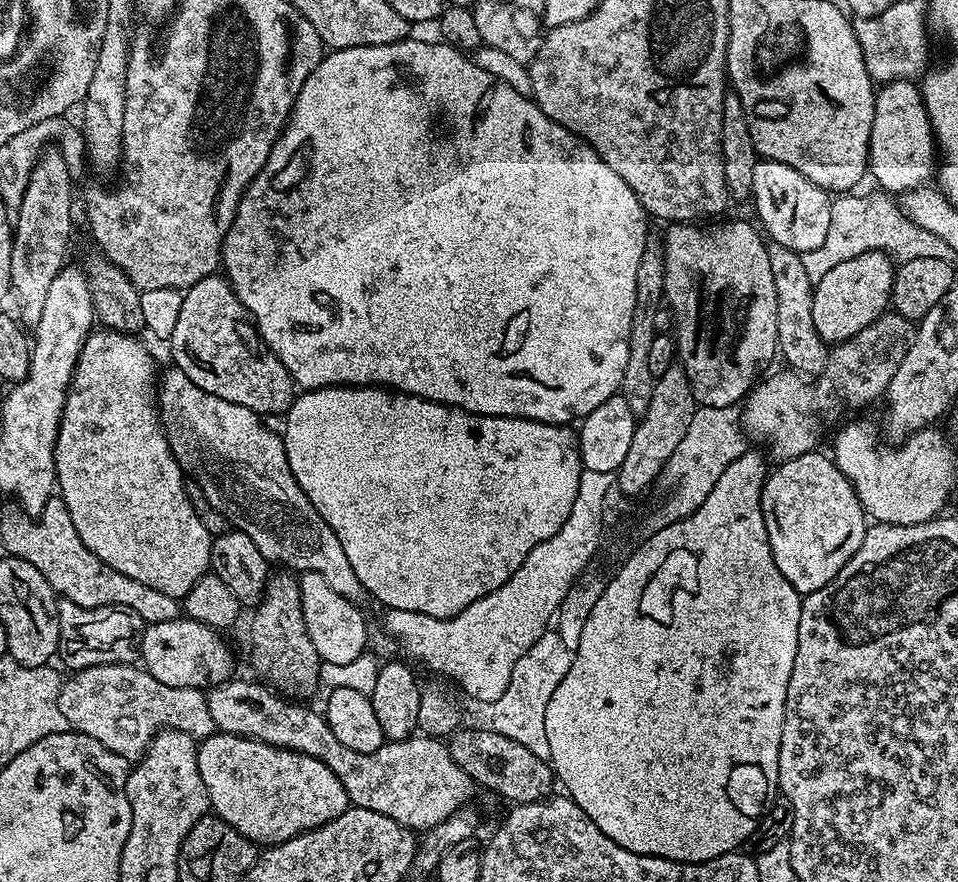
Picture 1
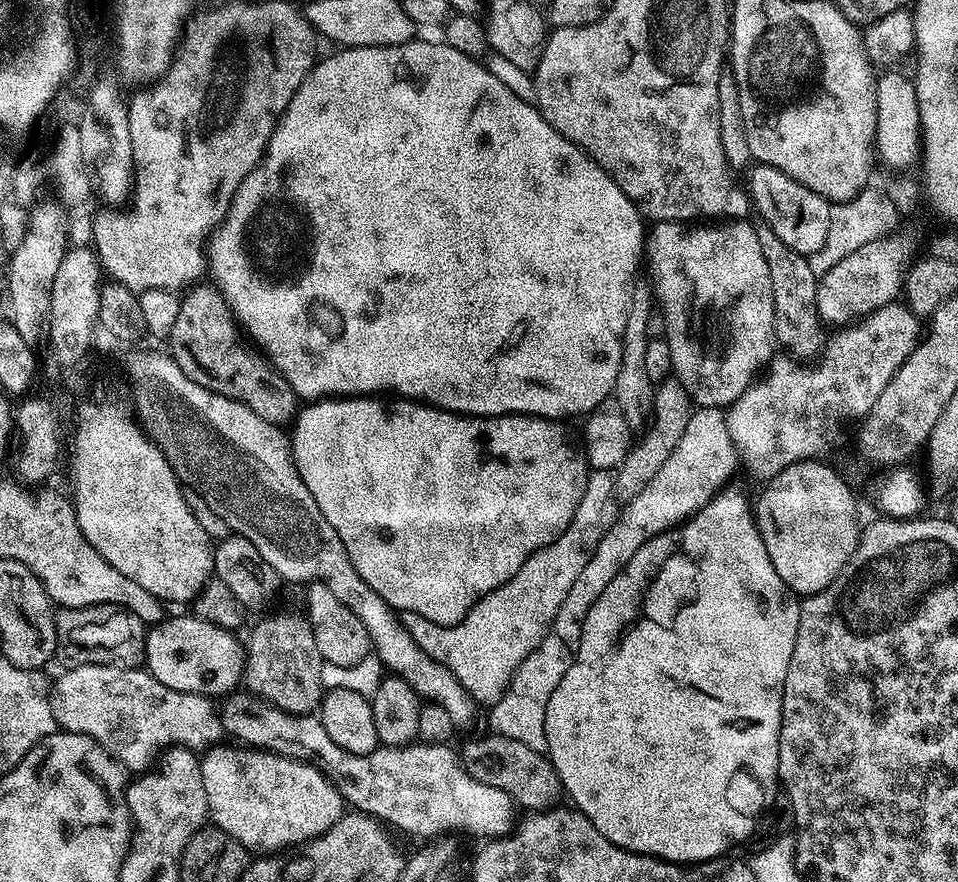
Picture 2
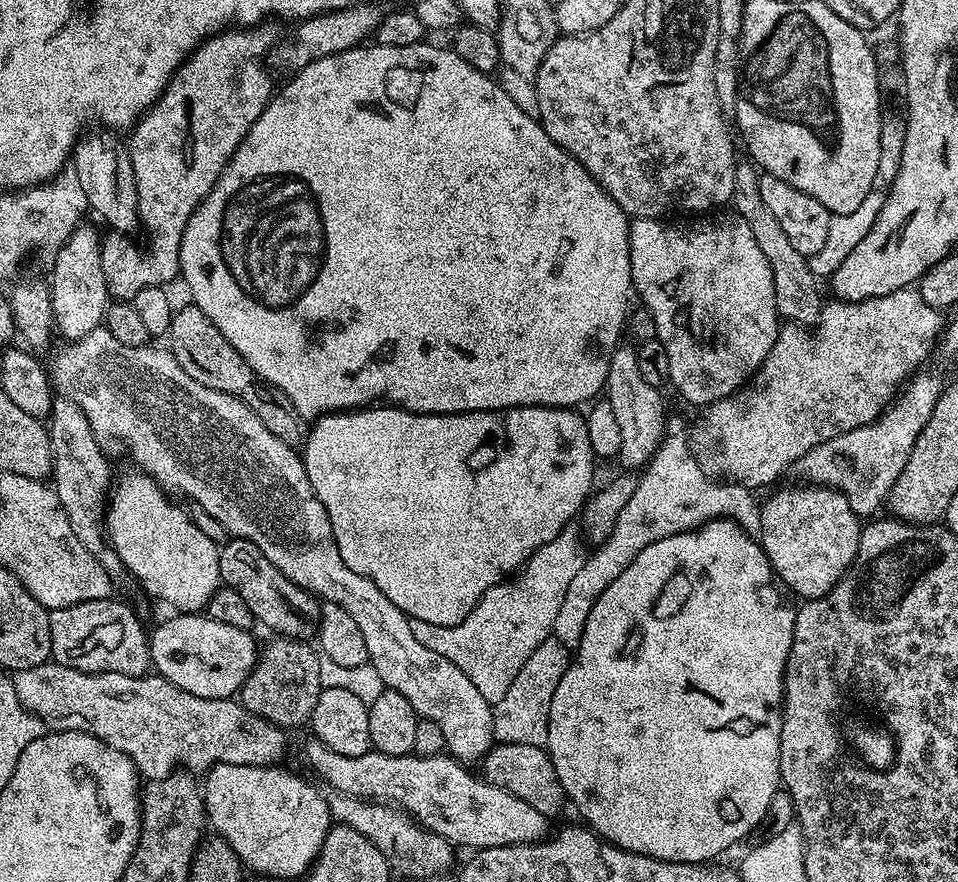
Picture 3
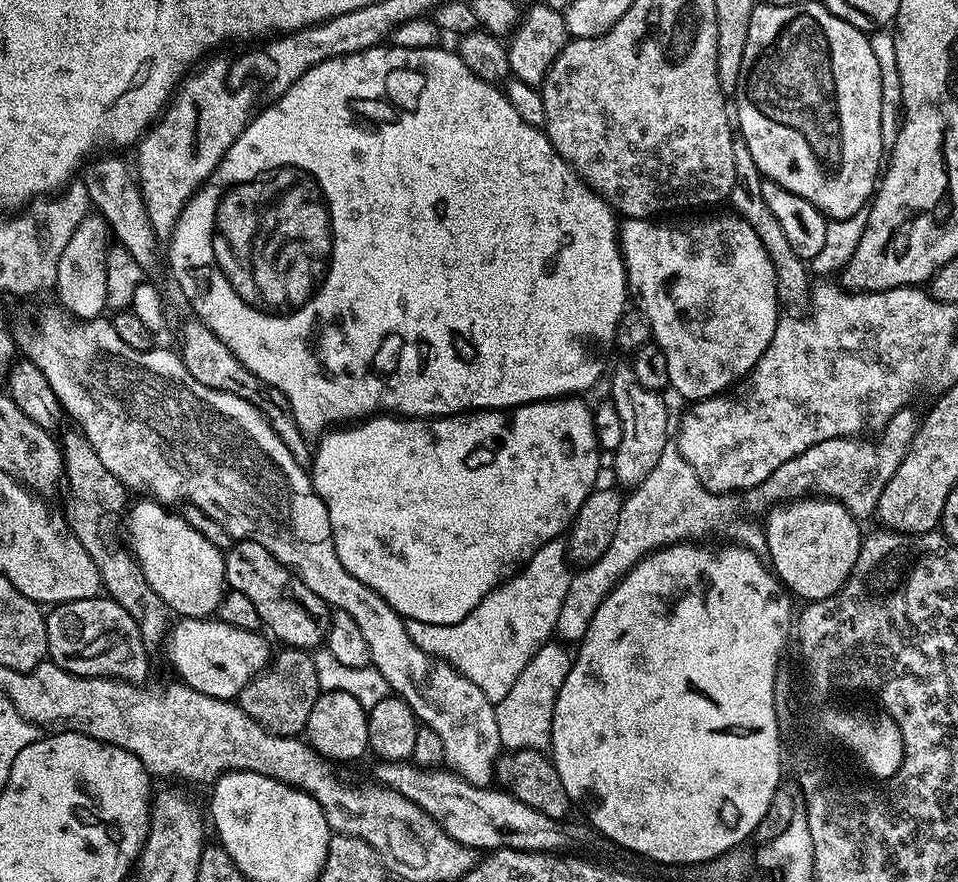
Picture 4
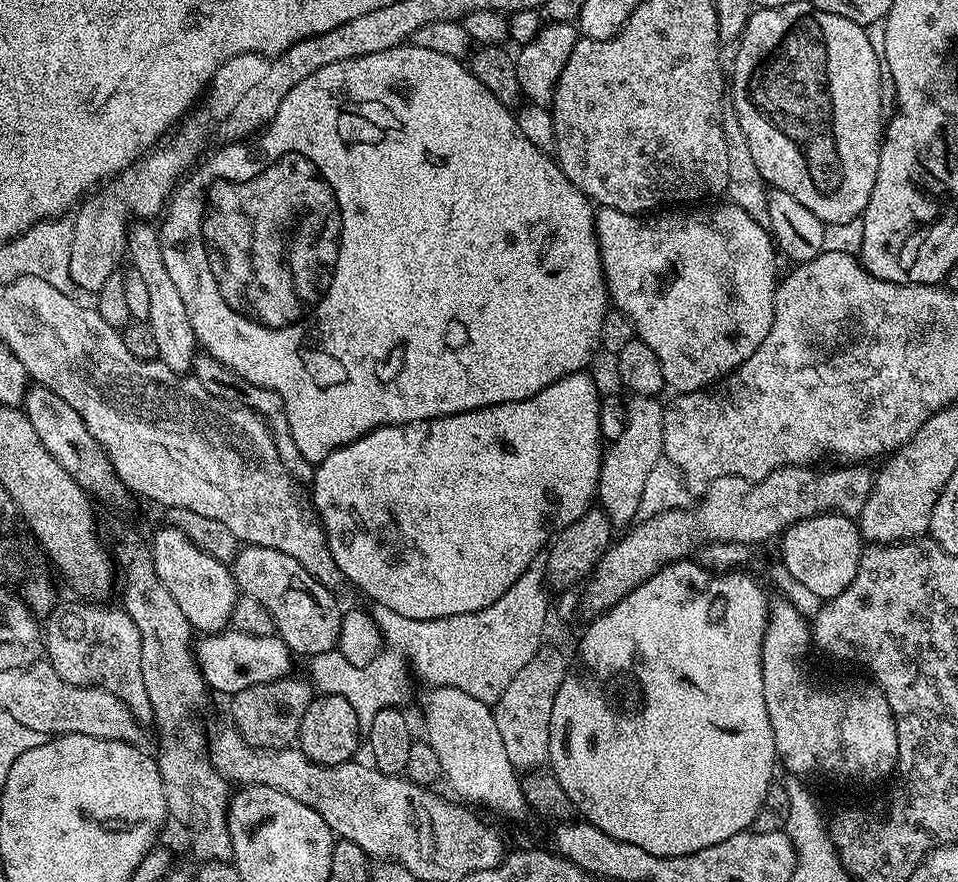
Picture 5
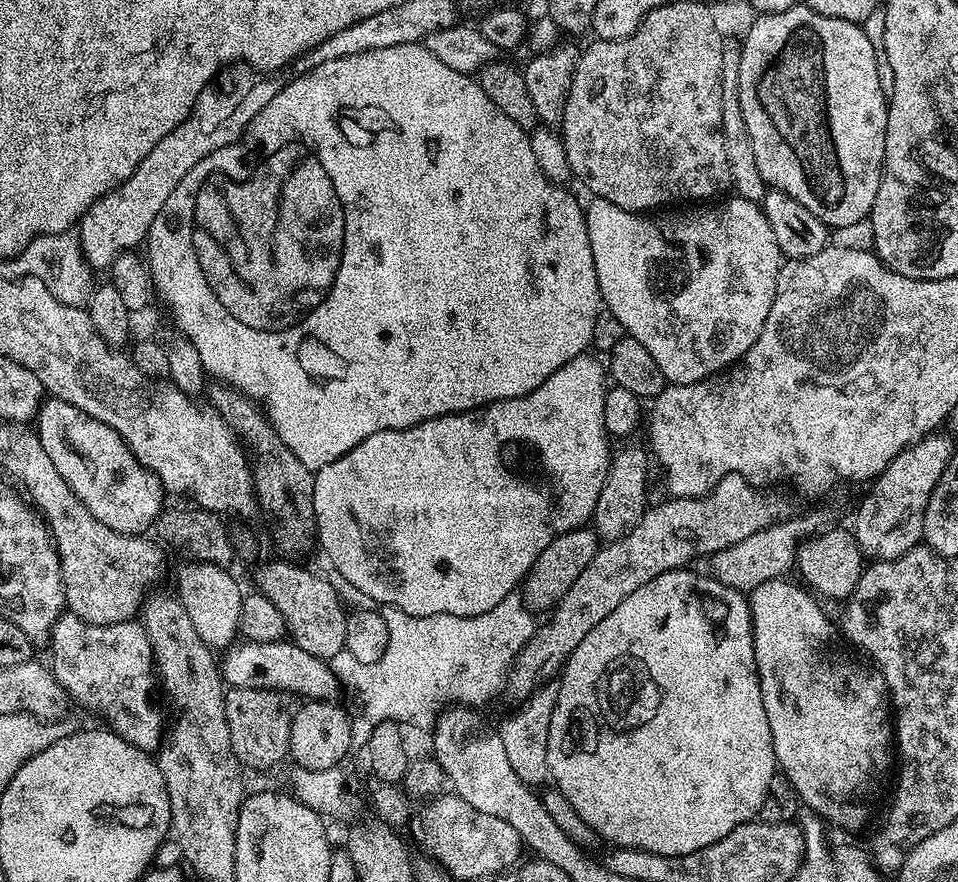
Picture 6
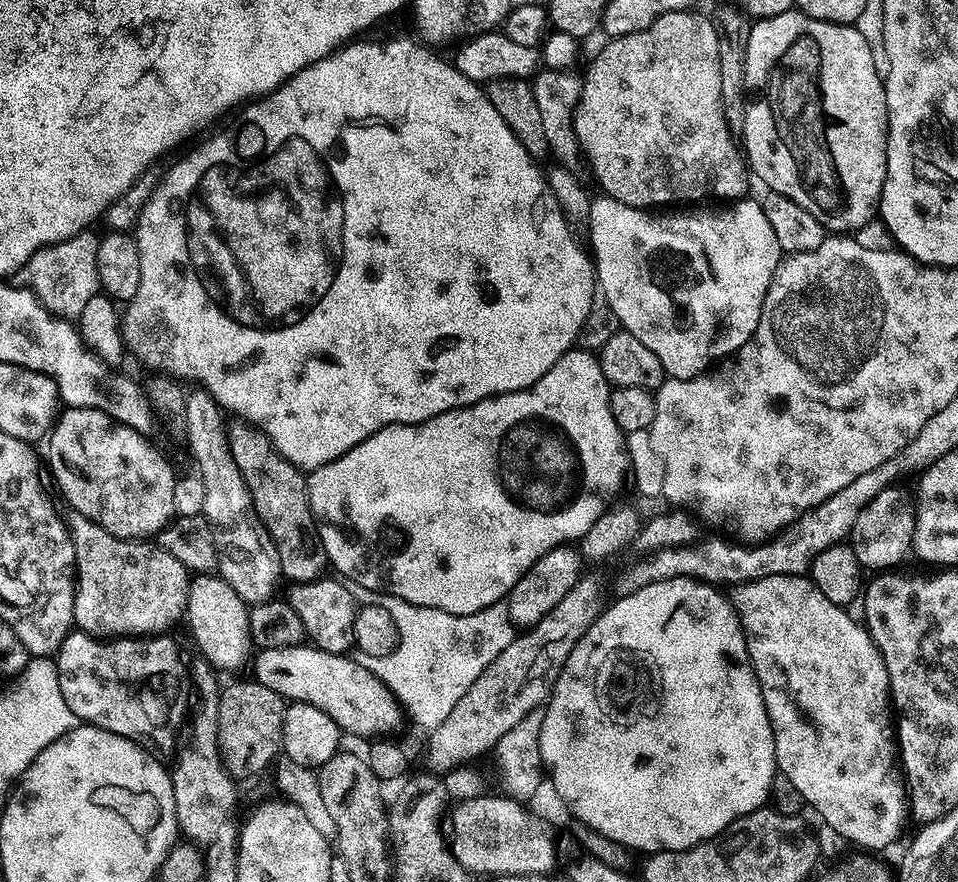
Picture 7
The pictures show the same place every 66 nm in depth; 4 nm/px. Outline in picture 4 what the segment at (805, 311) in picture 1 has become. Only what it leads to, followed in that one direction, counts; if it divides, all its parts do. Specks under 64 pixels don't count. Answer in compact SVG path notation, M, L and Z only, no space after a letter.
M738 134L733 135L732 141L734 142L734 186L728 199L729 205L732 204L731 209L748 222L760 238L775 270L779 301L783 303L798 302L802 299L805 301L812 284L807 263L794 254L790 242L786 239L786 234L782 231L782 226L779 225L778 218L774 217L770 206L766 205L766 200L762 195L764 177L760 175L758 166L754 166L754 158L750 158L750 150L746 142Z

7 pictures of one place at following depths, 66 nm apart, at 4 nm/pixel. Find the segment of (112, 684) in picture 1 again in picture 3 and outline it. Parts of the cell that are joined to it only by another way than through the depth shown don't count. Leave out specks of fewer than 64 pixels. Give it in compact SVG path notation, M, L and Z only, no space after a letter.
M55 662L47 664L39 664L25 672L15 673L11 677L14 690L18 694L20 704L23 708L33 712L44 725L54 732L89 732L94 738L98 738L102 742L106 742L110 746L114 746L114 750L122 750L122 754L126 754L135 764L136 771L145 781L161 780L166 778L171 772L181 768L192 774L204 774L208 769L216 764L233 764L234 766L276 766L281 763L280 760L284 756L284 736L285 729L276 727L275 724L269 724L266 720L259 718L250 719L249 713L245 712L243 704L235 699L211 700L210 698L198 698L194 694L190 694L186 690L182 690L178 686L174 686L169 680L164 679L159 674L145 674L143 676L127 676L121 672L83 672L82 670L74 670L67 668Z

